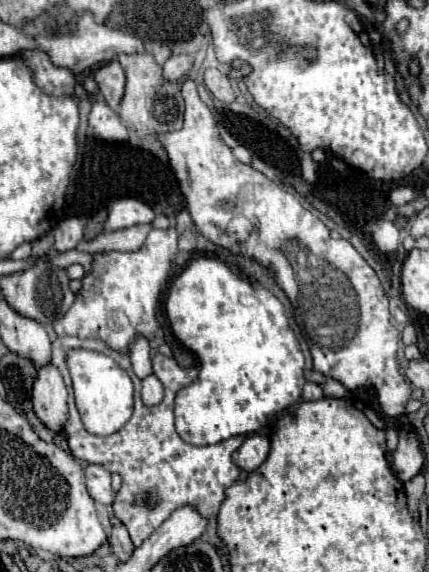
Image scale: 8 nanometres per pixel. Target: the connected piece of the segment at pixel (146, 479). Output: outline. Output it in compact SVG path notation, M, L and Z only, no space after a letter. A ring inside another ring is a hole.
M58 337L52 343L52 359L58 371L64 377L64 383L70 391L68 395L68 409L70 409L70 419L66 423L66 433L68 433L68 445L70 451L76 459L86 461L86 463L100 463L106 467L110 473L118 473L122 477L122 487L114 497L112 511L114 515L122 521L122 525L128 529L132 543L138 547L142 541L146 541L168 517L174 513L174 509L180 509L182 505L194 505L202 517L212 519L216 517L220 503L224 499L224 489L230 487L234 481L240 477L240 467L232 461L232 453L242 445L244 435L230 437L226 441L214 443L214 445L190 445L186 443L174 429L174 397L176 393L190 385L198 377L198 369L190 367L184 369L180 367L174 359L164 357L158 353L154 357L154 371L156 377L164 385L164 399L158 405L146 407L140 401L140 379L134 375L130 357L122 355L114 349L110 349L106 343L98 339L78 339L78 337ZM72 349L90 349L90 351L100 351L106 353L108 357L114 357L122 369L130 375L134 383L134 413L130 421L110 437L94 437L90 435L78 415L76 403L74 403L74 393L72 393L72 381L70 373L66 367L66 353Z

